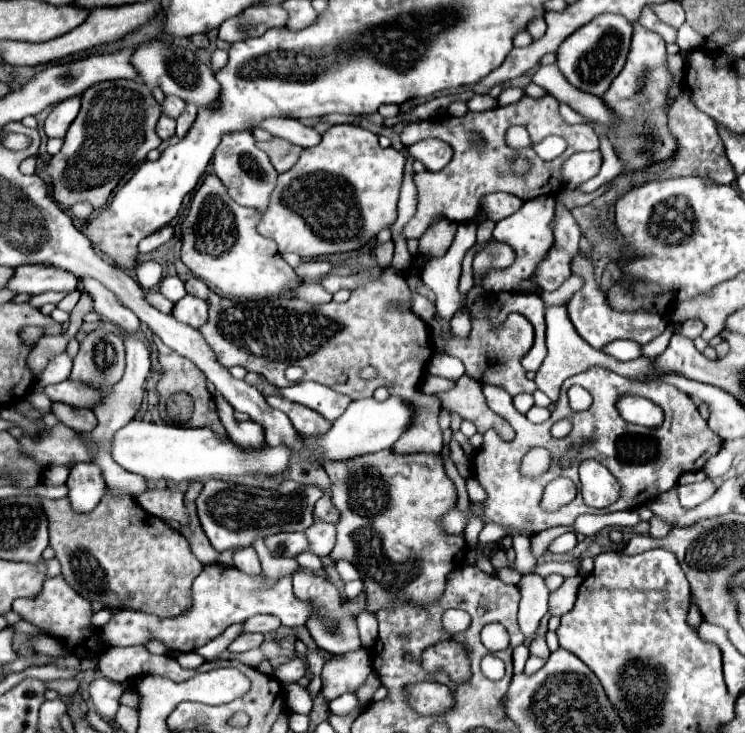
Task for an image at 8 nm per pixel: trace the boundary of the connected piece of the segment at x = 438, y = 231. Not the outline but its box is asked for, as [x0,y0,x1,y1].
[420,220,456,258]

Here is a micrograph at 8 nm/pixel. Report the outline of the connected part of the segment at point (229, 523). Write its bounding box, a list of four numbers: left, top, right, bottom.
[196,480,322,550]

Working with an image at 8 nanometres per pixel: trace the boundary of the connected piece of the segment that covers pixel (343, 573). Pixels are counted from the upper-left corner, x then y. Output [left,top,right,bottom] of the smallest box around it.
[336,560,360,582]

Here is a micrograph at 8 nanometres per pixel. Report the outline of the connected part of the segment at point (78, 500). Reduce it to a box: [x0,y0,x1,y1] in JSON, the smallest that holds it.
[66,464,106,512]

